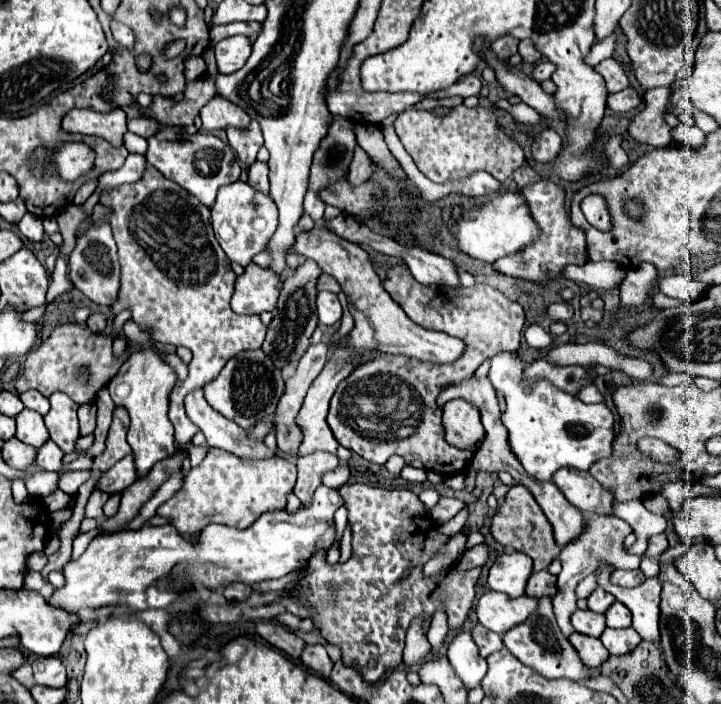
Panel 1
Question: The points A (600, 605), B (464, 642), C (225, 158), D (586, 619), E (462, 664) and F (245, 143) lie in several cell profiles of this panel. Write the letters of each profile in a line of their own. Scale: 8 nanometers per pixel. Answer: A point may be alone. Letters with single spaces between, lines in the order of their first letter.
A
B E
C
D
F

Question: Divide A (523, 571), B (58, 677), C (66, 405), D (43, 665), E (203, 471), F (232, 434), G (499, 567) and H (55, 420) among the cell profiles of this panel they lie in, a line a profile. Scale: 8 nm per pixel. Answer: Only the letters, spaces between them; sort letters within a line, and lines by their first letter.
A G
B D
C H
E
F

